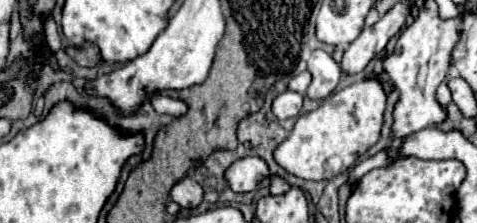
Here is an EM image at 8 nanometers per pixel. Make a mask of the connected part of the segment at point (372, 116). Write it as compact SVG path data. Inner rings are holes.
M363 79L343 87L327 97L317 109L301 113L289 137L273 151L273 157L279 167L295 177L329 181L345 173L355 159L359 159L377 143L383 127L383 111L385 91L377 79Z

